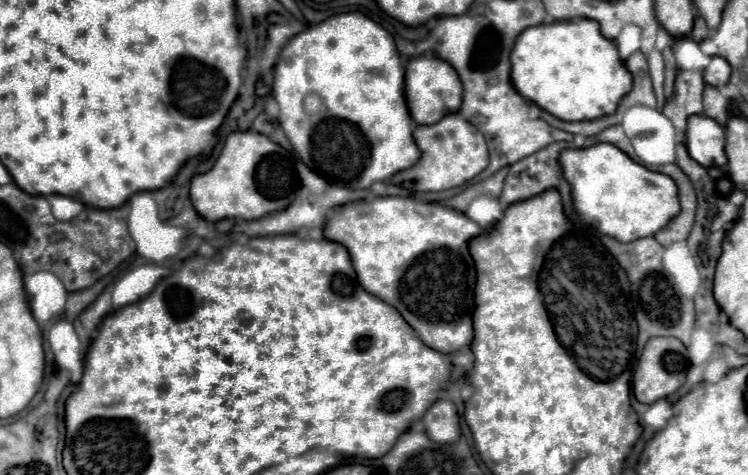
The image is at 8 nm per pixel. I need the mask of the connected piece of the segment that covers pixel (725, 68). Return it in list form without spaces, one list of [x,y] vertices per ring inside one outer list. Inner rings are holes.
[[[712,57],[710,65],[704,69],[704,81],[722,89],[730,81],[730,63],[724,57]]]

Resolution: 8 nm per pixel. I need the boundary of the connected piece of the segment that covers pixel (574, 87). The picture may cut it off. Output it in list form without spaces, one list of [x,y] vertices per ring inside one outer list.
[[[594,19],[556,21],[522,31],[512,49],[512,81],[520,95],[564,121],[610,115],[632,89],[632,73],[620,59],[616,43],[602,35]]]

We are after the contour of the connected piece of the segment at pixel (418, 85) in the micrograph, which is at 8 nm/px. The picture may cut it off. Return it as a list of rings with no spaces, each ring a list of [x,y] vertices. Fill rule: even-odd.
[[[420,55],[410,59],[406,67],[406,99],[416,123],[436,123],[444,115],[456,113],[462,105],[462,91],[462,81],[448,61],[436,55]]]

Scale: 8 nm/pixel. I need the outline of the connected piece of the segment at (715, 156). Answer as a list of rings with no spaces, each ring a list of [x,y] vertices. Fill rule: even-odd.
[[[692,115],[688,119],[686,147],[692,159],[704,167],[724,167],[724,129],[706,115]]]

